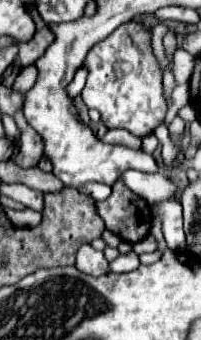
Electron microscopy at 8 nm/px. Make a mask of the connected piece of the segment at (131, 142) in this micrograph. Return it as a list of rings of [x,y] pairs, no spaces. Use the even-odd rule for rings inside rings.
[[[124,129],[106,131],[104,143],[118,143],[118,145],[124,145],[124,147],[130,147],[130,149],[140,149],[140,145],[142,145],[142,141],[138,137],[134,137],[132,133],[128,133]]]

